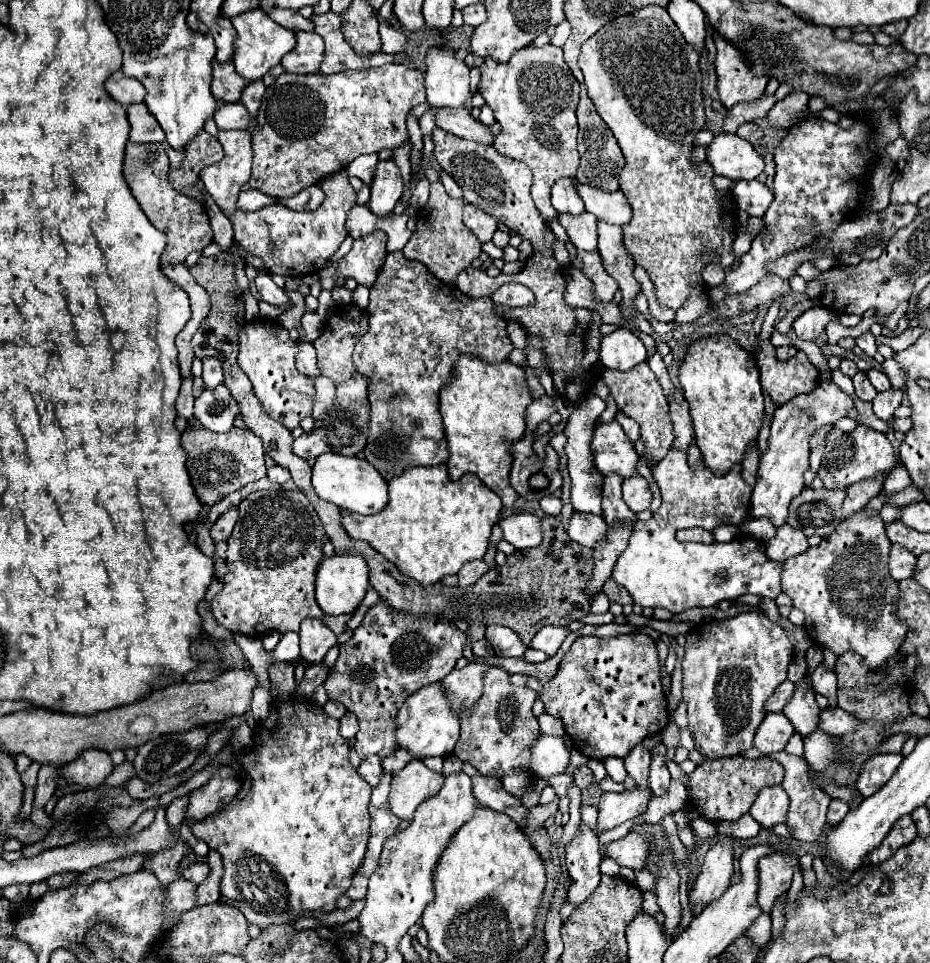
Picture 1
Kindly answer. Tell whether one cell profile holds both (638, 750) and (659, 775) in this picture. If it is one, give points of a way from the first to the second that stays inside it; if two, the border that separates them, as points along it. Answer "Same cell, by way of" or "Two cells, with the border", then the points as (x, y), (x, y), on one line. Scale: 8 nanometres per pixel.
Two cells, with the border (649, 790), (647, 779), (650, 762), (652, 759), (650, 750)

